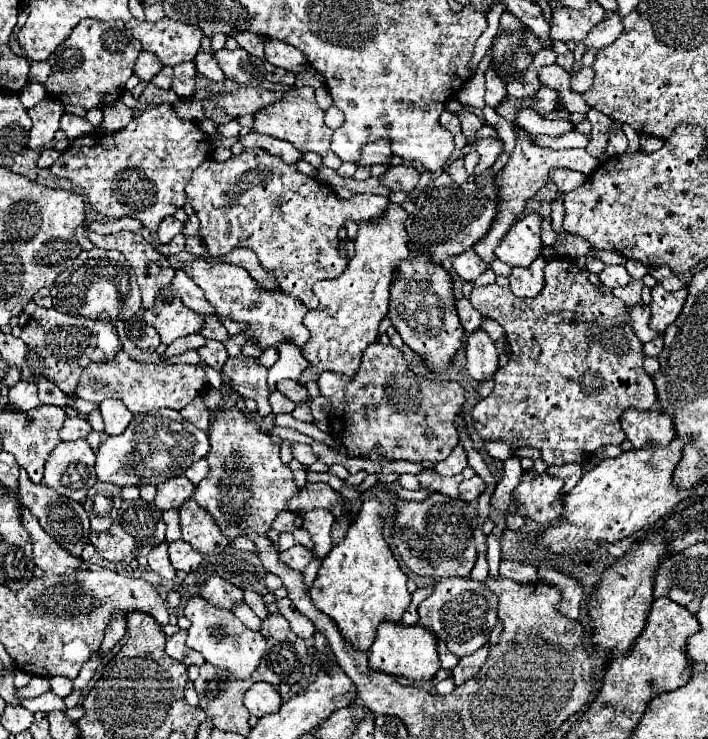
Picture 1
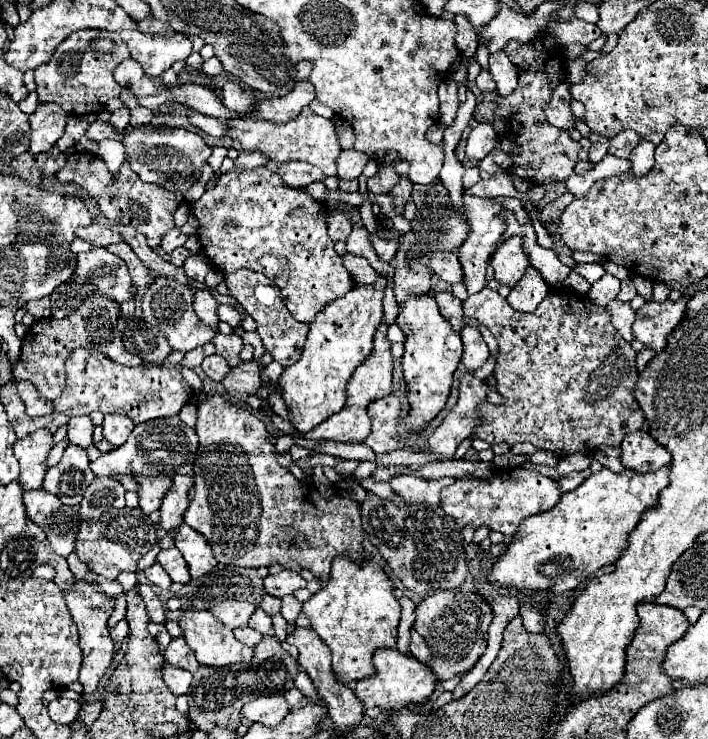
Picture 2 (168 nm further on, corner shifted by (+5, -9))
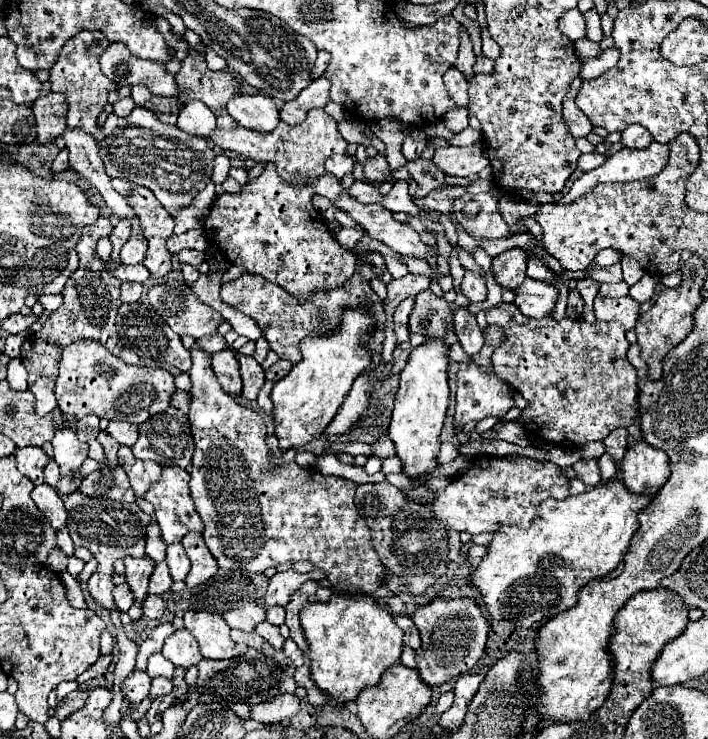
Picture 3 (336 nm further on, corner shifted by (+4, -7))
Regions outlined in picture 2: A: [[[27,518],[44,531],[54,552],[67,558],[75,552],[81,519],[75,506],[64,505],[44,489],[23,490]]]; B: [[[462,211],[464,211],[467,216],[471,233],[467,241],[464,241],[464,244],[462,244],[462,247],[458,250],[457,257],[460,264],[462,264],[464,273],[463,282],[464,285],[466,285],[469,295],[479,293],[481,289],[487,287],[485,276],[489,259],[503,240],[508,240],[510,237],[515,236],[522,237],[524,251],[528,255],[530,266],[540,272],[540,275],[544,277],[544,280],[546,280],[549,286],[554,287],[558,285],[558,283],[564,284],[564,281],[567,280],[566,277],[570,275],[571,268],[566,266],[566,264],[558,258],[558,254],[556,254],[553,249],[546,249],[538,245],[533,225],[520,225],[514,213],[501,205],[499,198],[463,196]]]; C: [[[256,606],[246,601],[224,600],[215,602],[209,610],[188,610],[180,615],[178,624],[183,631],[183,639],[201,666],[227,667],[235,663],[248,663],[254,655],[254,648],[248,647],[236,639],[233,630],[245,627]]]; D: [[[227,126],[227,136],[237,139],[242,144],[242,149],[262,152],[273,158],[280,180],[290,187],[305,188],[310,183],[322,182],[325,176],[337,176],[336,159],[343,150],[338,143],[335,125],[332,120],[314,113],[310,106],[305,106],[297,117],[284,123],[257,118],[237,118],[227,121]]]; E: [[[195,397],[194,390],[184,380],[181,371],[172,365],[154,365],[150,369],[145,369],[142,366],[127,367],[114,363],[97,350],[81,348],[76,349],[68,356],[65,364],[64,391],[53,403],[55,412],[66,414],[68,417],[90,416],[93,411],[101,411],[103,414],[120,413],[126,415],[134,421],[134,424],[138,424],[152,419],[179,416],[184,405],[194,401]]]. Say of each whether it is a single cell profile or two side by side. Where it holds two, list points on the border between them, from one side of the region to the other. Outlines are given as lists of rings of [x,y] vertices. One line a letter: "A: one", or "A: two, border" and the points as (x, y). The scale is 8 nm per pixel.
A: one
B: two, border (506, 209), (502, 213), (505, 221), (505, 230), (501, 236), (502, 240)
C: two, border (209, 610), (223, 624), (233, 629)
D: two, border (274, 160), (303, 160), (317, 167), (324, 176)
E: one

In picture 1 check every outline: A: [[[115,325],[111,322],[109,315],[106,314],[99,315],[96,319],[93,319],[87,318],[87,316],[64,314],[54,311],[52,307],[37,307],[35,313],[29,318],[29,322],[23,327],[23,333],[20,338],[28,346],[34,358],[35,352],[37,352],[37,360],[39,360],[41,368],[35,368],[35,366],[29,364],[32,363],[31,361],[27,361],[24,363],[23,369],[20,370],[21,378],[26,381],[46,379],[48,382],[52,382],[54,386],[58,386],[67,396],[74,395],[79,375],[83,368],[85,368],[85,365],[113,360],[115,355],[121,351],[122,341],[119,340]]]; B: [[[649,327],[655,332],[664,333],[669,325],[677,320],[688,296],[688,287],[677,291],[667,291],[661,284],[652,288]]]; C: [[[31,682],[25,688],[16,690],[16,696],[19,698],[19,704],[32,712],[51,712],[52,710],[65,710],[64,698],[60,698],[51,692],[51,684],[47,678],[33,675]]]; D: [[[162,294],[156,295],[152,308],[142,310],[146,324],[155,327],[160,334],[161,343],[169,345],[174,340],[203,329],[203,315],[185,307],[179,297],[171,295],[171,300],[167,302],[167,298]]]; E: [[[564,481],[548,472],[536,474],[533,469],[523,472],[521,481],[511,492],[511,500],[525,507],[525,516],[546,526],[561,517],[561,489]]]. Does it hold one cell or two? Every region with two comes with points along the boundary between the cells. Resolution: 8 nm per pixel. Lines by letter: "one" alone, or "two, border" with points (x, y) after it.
A: one
B: one
C: two, border (50, 691), (45, 691), (35, 697), (22, 696), (19, 698)
D: one
E: one

